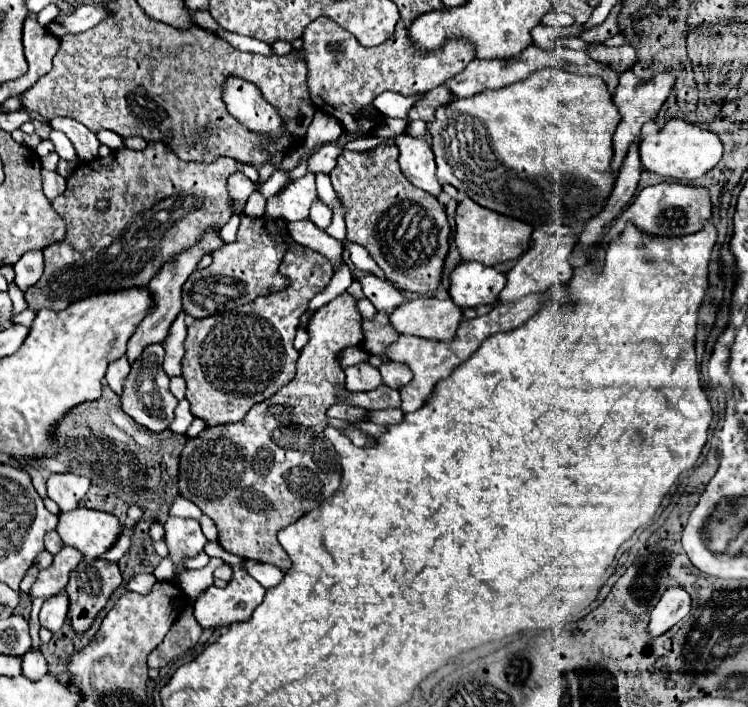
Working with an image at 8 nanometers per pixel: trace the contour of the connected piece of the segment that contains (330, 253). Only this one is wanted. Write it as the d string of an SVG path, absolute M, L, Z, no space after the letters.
M311 220L289 222L287 230L297 240L297 244L321 252L323 256L327 256L333 262L333 266L337 270L337 266L341 262L341 254L343 254L343 246L337 240L333 240L329 234L325 234L323 230L319 230Z

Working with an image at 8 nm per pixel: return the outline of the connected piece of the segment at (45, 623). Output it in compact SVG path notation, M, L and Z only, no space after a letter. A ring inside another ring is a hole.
M57 594L45 600L41 612L39 612L39 622L43 628L47 628L49 632L59 632L63 622L67 620L67 596L65 594Z

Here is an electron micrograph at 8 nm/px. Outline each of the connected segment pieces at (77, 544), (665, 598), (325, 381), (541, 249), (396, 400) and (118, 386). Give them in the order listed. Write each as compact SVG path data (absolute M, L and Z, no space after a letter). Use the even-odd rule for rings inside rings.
M77 508L67 514L59 514L56 531L65 546L81 550L85 560L95 560L117 542L123 526L113 514Z
M667 588L657 606L651 612L647 632L651 638L657 638L681 622L691 610L691 598L683 588Z
M347 292L333 298L329 304L315 312L307 332L311 336L309 344L301 350L297 360L297 374L287 386L283 386L273 398L255 404L241 422L205 428L199 438L189 438L181 454L179 492L183 498L195 502L201 512L215 522L219 530L219 544L231 554L237 554L245 560L273 564L283 572L291 568L291 560L283 546L277 542L277 532L319 506L339 488L341 482L339 456L323 432L329 426L329 418L325 414L327 408L339 404L339 394L345 390L343 370L339 368L337 354L345 346L357 346L363 338L361 314L357 310L355 298ZM209 466L219 470L211 472Z
M551 236L551 242L547 246L535 244L529 252L525 252L521 256L521 260L515 264L515 268L507 274L507 284L499 296L499 304L515 302L527 294L533 294L533 292L543 292L549 286L553 286L557 280L569 280L573 276L573 268L569 264L569 254L571 254L575 242L577 242L575 238Z
M379 386L371 392L359 392L353 394L349 390L343 392L341 400L351 406L361 406L365 410L381 410L381 408L399 408L401 406L401 394L399 390L393 390L389 386Z
M125 356L109 364L109 370L107 370L105 380L107 380L107 386L109 386L117 396L121 396L121 392L123 392L123 382L125 382L129 370L131 370L131 368L129 368L129 362L127 362Z

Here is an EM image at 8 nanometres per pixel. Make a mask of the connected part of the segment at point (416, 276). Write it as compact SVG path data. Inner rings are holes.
M377 146L371 156L367 152L341 152L337 166L329 174L335 192L347 208L347 240L369 250L371 258L385 272L385 278L407 292L431 292L441 284L445 258L449 252L451 226L443 204L435 196L415 188L399 168L399 150L395 146Z

